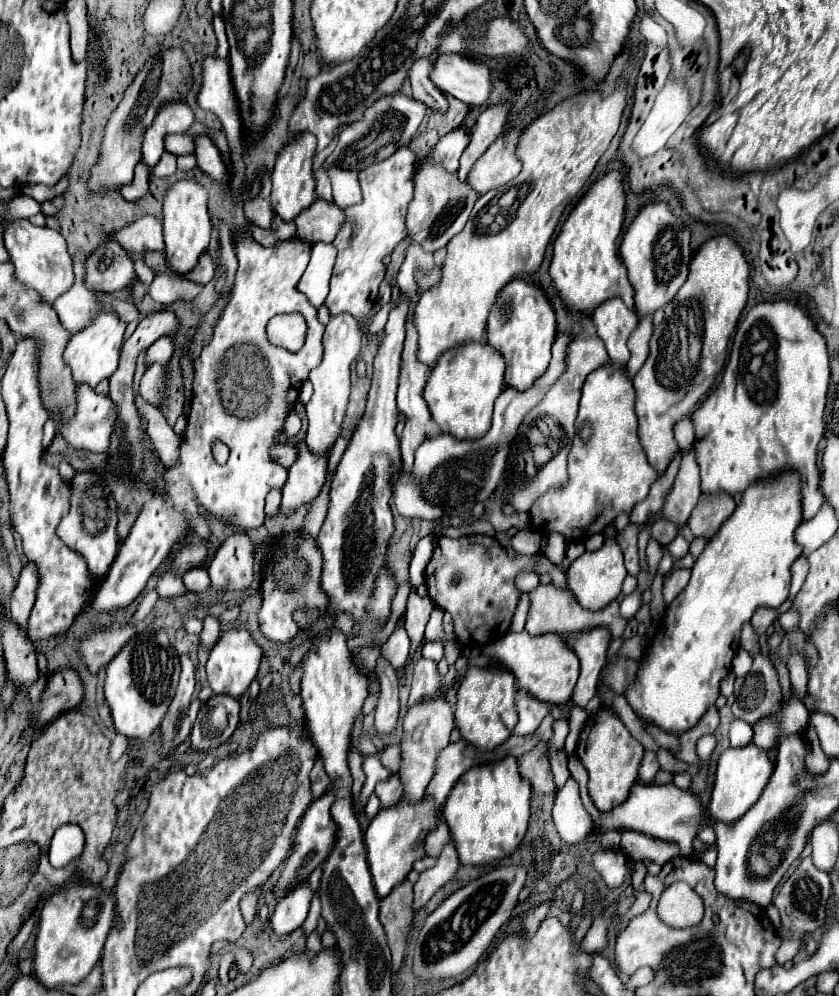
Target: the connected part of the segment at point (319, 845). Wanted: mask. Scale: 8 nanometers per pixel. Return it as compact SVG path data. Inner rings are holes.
M327 791L323 797L315 799L309 805L309 809L305 811L305 815L301 817L301 823L297 825L297 831L295 831L295 837L293 837L293 851L285 859L285 863L281 867L281 873L279 873L277 881L275 881L275 885L279 885L279 889L283 889L283 893L289 893L297 885L305 883L307 877L313 873L313 869L317 865L321 865L327 859L329 851L333 849L333 843L335 843L335 821L329 815L329 809L331 809L333 801L335 801L335 795L331 791Z

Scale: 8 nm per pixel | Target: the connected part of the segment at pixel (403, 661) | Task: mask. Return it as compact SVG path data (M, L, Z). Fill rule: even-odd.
M397 627L393 631L393 635L389 637L389 641L381 647L381 655L395 667L405 667L407 665L407 657L409 657L409 637L407 631L403 627Z

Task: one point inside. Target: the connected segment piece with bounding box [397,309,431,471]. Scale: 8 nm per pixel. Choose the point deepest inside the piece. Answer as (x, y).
(413, 377)

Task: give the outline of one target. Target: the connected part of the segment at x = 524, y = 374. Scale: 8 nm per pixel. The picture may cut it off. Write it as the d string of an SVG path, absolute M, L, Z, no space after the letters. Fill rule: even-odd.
M513 279L507 283L491 307L487 321L487 341L503 355L507 363L505 383L519 391L529 389L535 379L547 371L551 361L551 345L555 341L555 313L545 299L543 289L523 279Z

